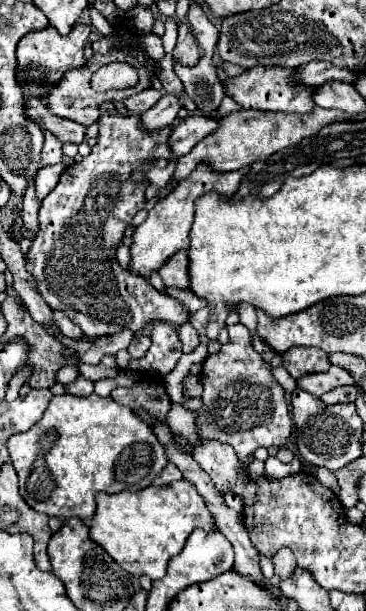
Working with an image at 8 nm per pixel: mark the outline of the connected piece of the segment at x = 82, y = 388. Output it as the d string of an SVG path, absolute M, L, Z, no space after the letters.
M79 375L73 383L65 385L65 393L69 393L69 395L91 395L93 393L93 383Z

